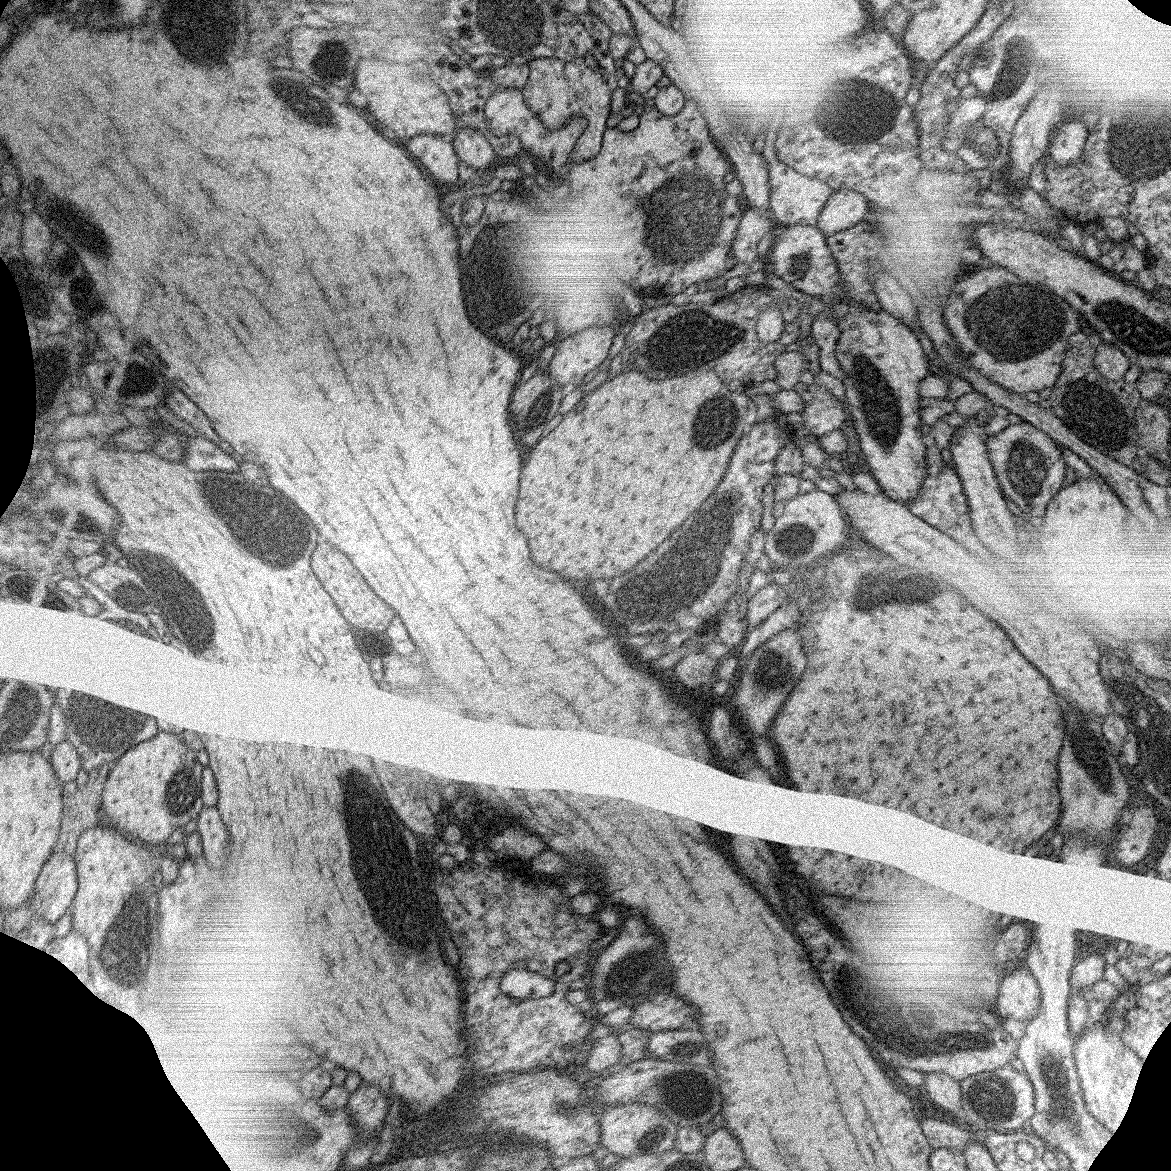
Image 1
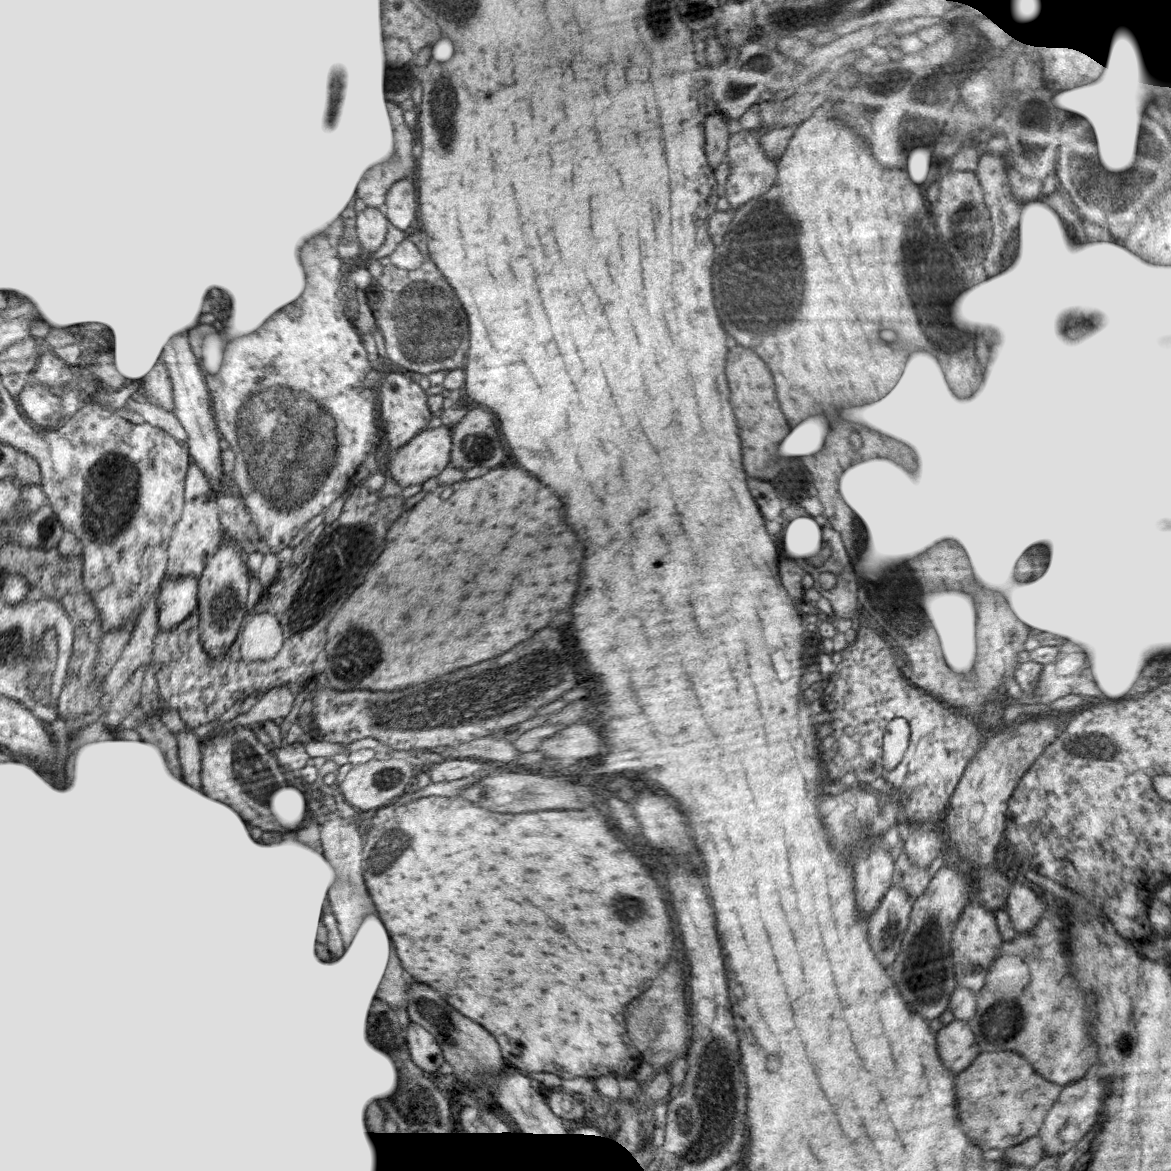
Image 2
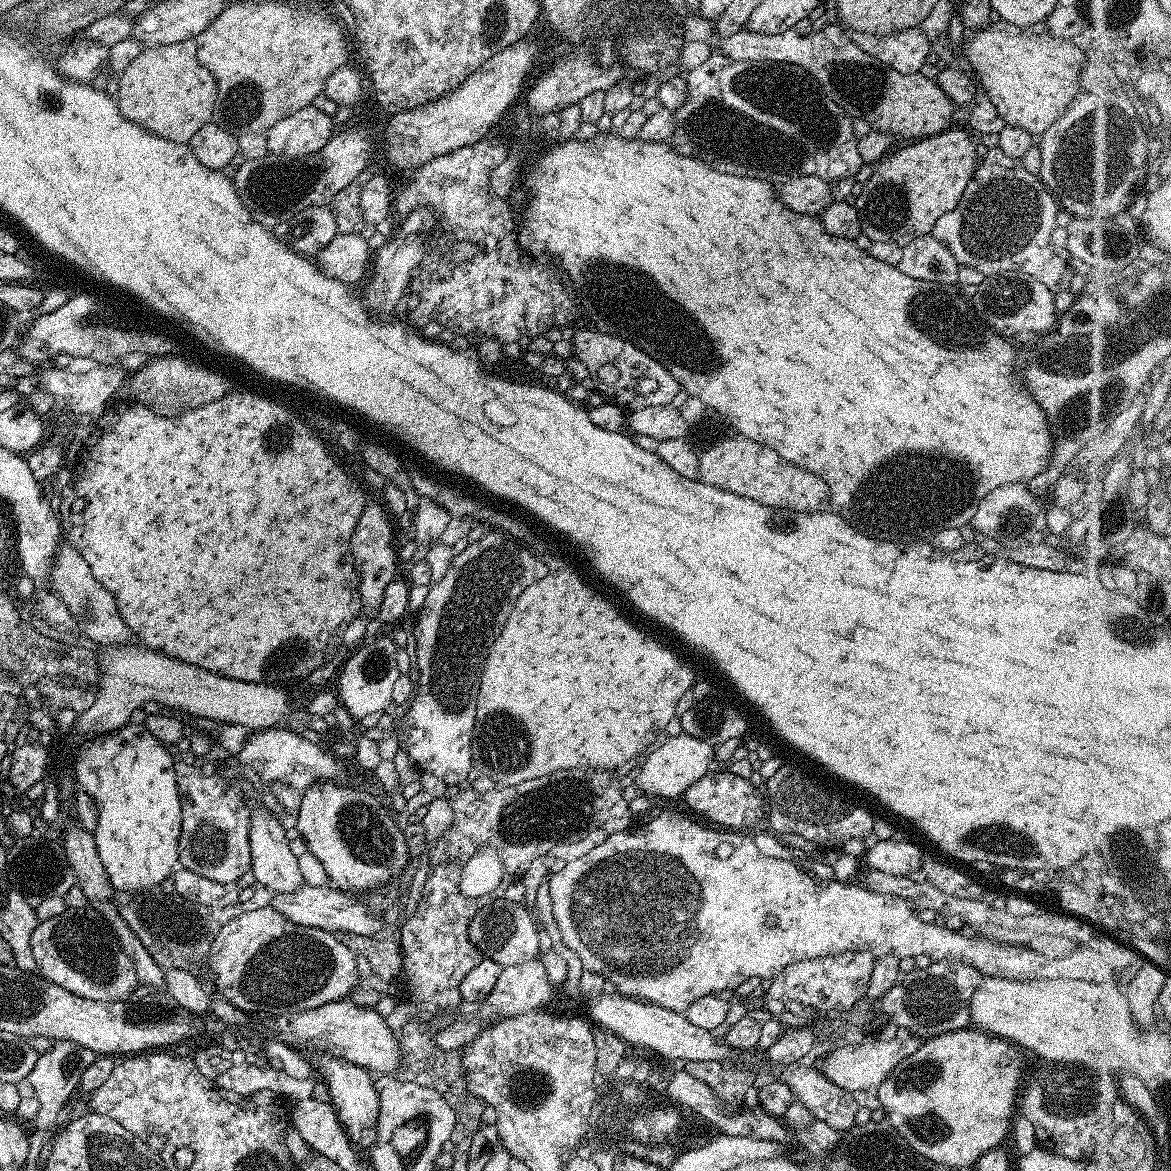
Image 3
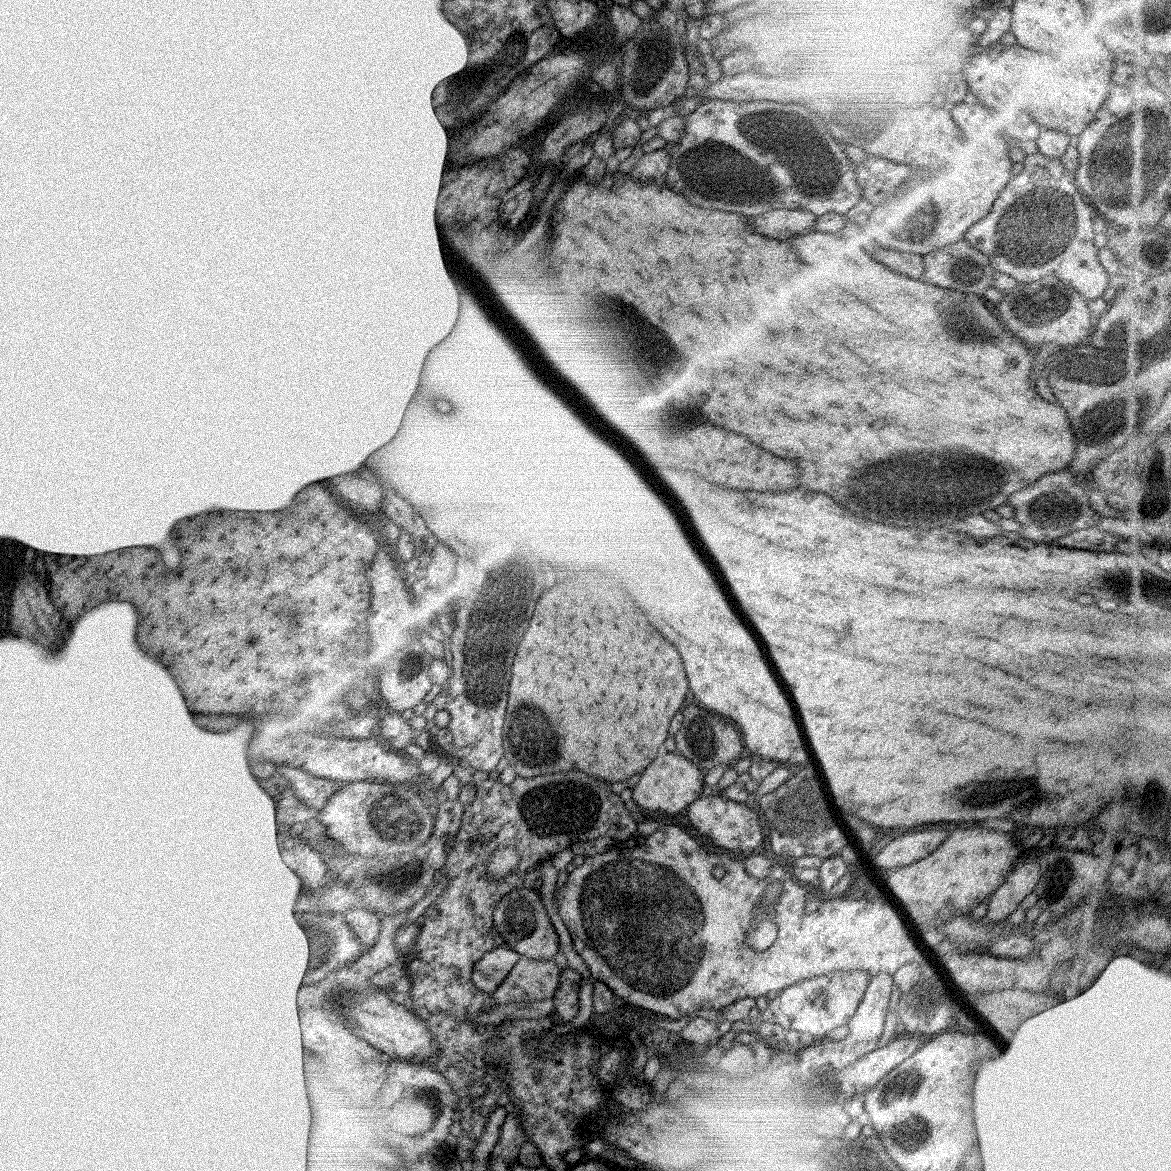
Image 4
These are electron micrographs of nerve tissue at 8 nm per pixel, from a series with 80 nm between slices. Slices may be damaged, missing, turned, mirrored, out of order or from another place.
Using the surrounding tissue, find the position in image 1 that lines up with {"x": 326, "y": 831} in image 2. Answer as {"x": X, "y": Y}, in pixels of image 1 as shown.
{"x": 896, "y": 511}

